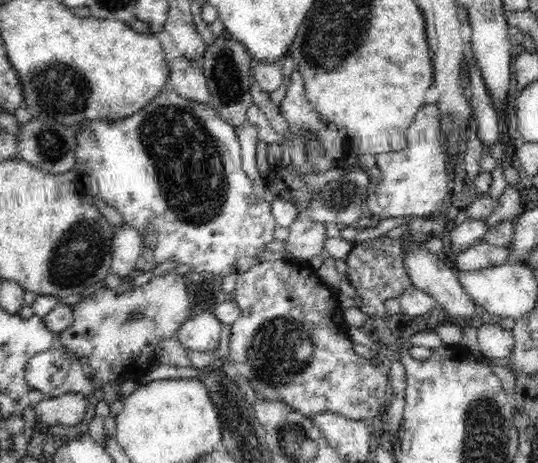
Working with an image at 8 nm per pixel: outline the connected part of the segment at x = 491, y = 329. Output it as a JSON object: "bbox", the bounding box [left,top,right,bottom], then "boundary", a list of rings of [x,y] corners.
{"bbox":[477,323,515,358],"boundary":[[[489,323],[478,328],[477,341],[483,356],[508,358],[515,338],[512,331],[504,330],[498,323]]]}

